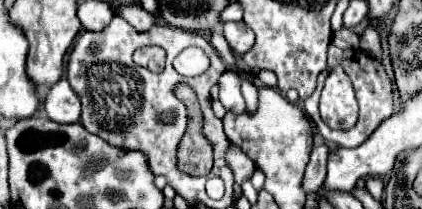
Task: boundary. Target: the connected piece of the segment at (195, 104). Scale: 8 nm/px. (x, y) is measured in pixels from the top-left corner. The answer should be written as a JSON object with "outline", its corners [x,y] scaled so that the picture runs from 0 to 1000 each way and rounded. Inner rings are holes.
{"outline":[[[429,397],[415,416],[415,445],[419,464],[429,464],[448,541],[443,627],[424,684],[424,732],[419,732],[424,809],[464,847],[493,837],[505,794],[505,718],[491,656],[481,646],[481,550],[462,435],[443,397]]]}

